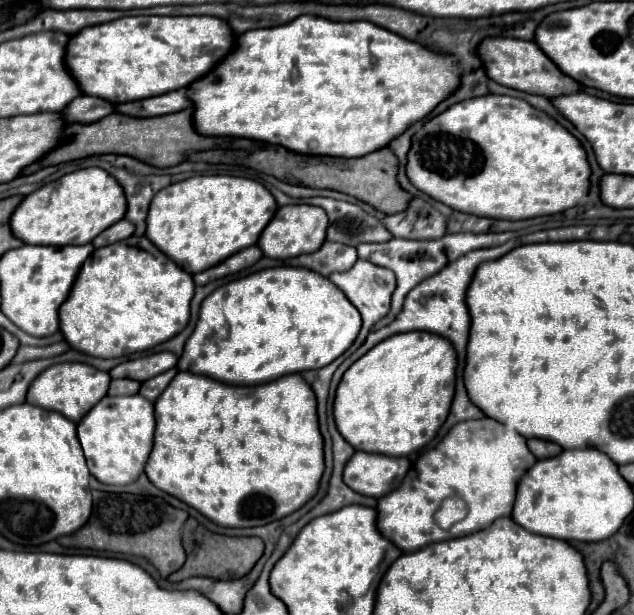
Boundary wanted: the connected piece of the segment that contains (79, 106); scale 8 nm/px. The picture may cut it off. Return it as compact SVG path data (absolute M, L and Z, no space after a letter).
M78 96L74 102L68 104L68 108L62 112L66 122L96 122L108 114L112 114L116 110L114 102L108 102L104 98L96 98L96 96Z

